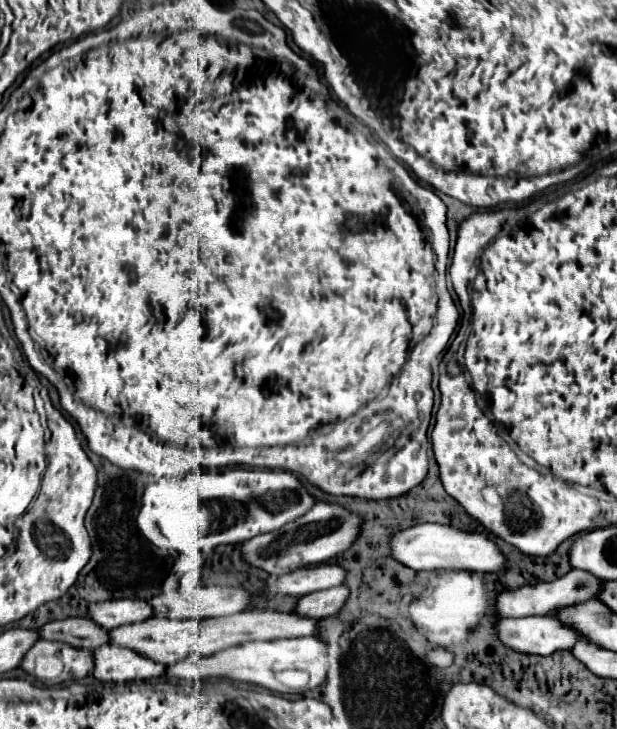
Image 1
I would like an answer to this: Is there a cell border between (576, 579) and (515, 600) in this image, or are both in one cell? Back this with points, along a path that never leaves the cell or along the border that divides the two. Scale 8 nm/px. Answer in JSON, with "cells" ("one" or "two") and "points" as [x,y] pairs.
{"cells":"one","points":[[548,598]]}

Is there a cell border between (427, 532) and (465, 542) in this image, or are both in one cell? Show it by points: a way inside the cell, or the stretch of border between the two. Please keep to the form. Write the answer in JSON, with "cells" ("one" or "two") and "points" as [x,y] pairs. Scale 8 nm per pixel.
{"cells":"one","points":[[446,541]]}

